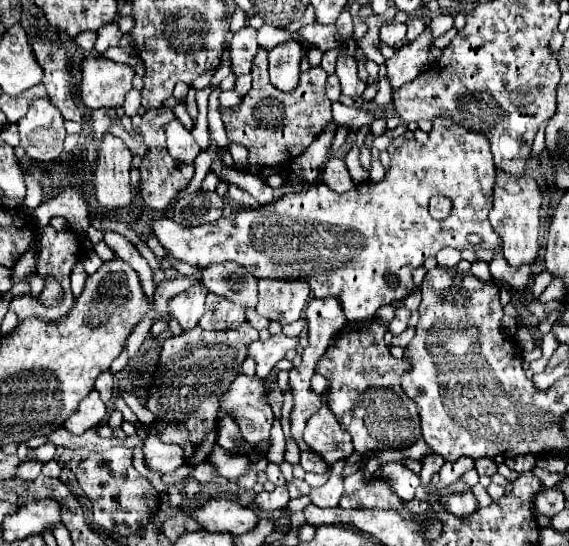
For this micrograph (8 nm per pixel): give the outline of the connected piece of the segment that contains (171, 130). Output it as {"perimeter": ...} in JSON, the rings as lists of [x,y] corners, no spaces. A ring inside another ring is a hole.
{"perimeter":[[[171,121],[165,125],[165,135],[167,135],[167,149],[169,155],[185,161],[185,163],[193,163],[195,157],[199,155],[199,147],[193,139],[193,135],[183,127],[181,121]]]}

